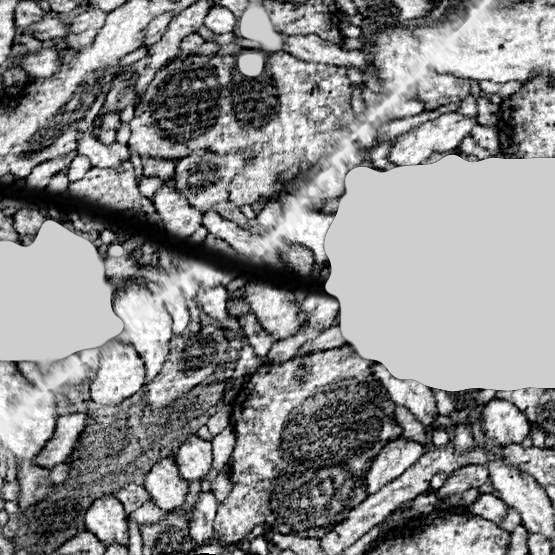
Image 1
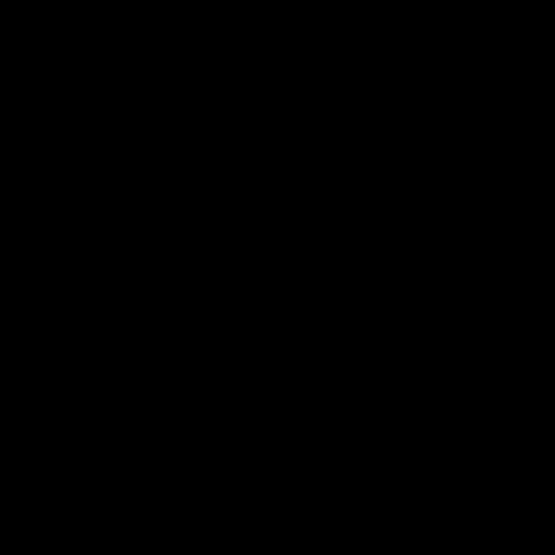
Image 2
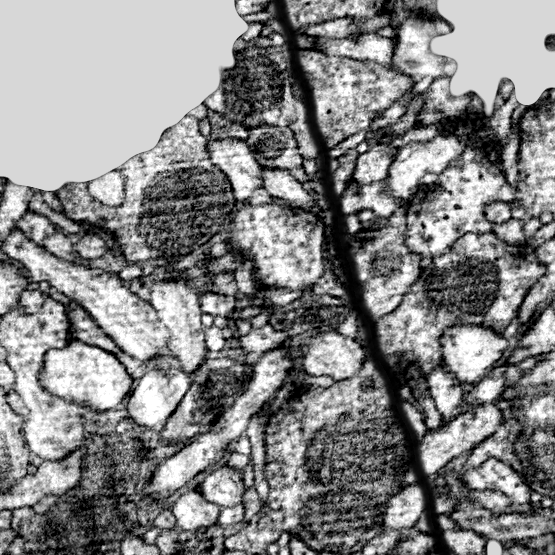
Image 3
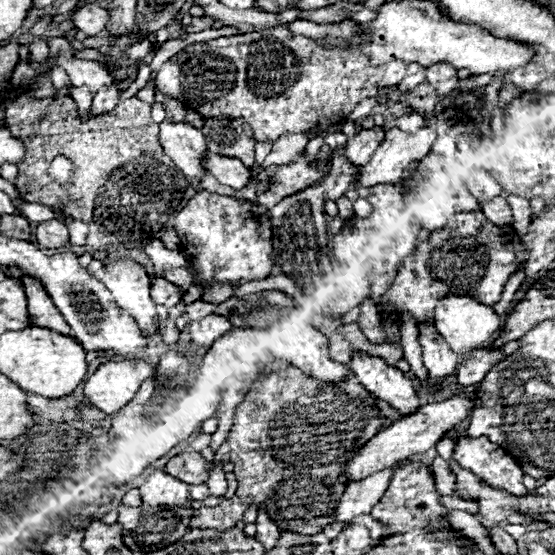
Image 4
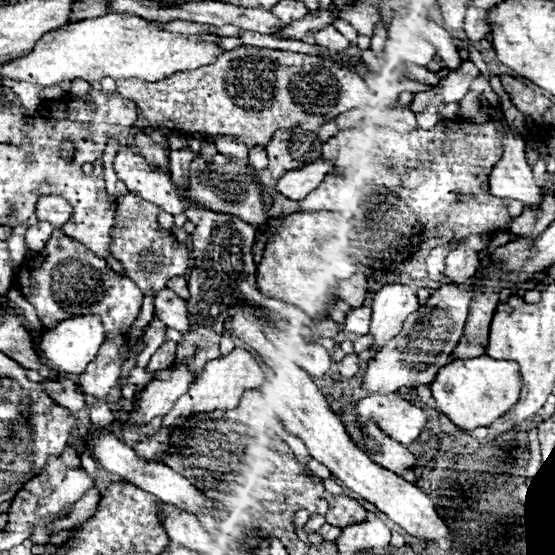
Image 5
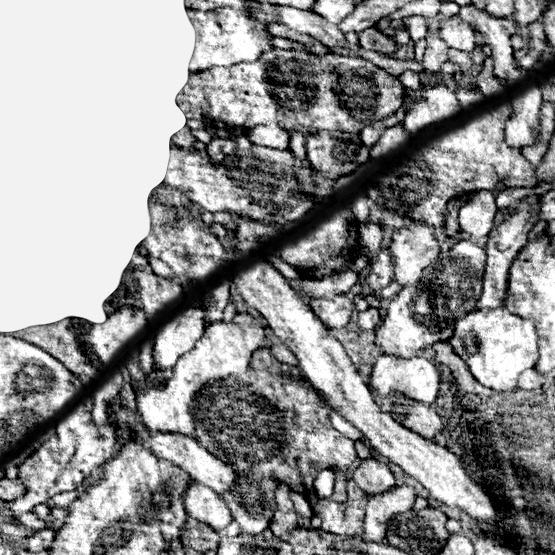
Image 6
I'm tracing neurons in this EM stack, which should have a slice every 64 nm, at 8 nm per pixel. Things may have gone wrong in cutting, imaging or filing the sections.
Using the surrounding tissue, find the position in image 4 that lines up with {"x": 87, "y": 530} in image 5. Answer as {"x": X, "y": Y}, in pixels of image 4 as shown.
{"x": 449, "y": 505}

